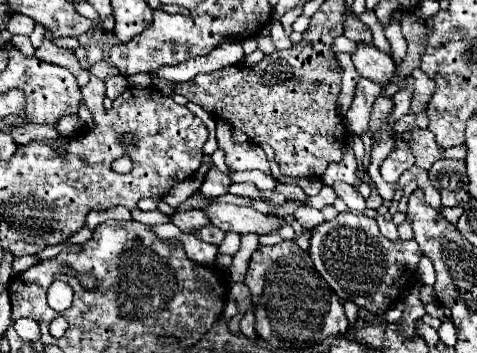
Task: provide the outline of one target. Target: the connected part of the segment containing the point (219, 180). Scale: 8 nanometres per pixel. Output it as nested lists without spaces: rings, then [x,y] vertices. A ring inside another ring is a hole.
[[[212,166],[210,172],[206,174],[202,186],[200,186],[200,194],[204,194],[204,196],[220,196],[220,194],[228,192],[230,184],[232,184],[232,180],[226,174],[222,174],[216,166]]]

